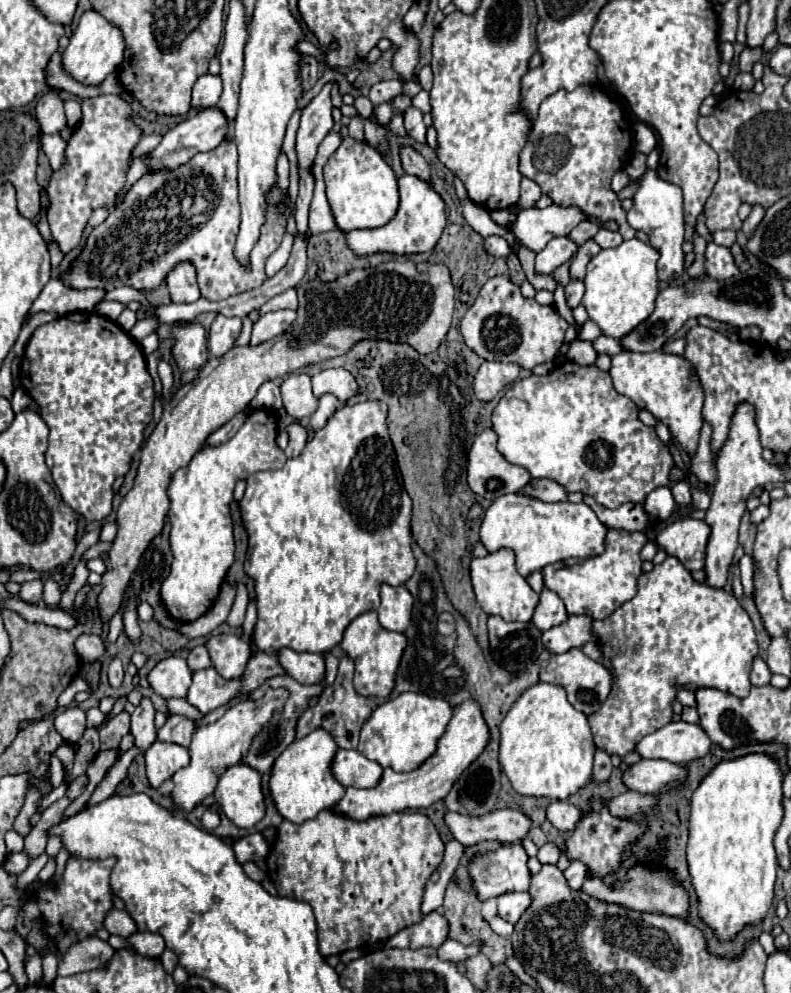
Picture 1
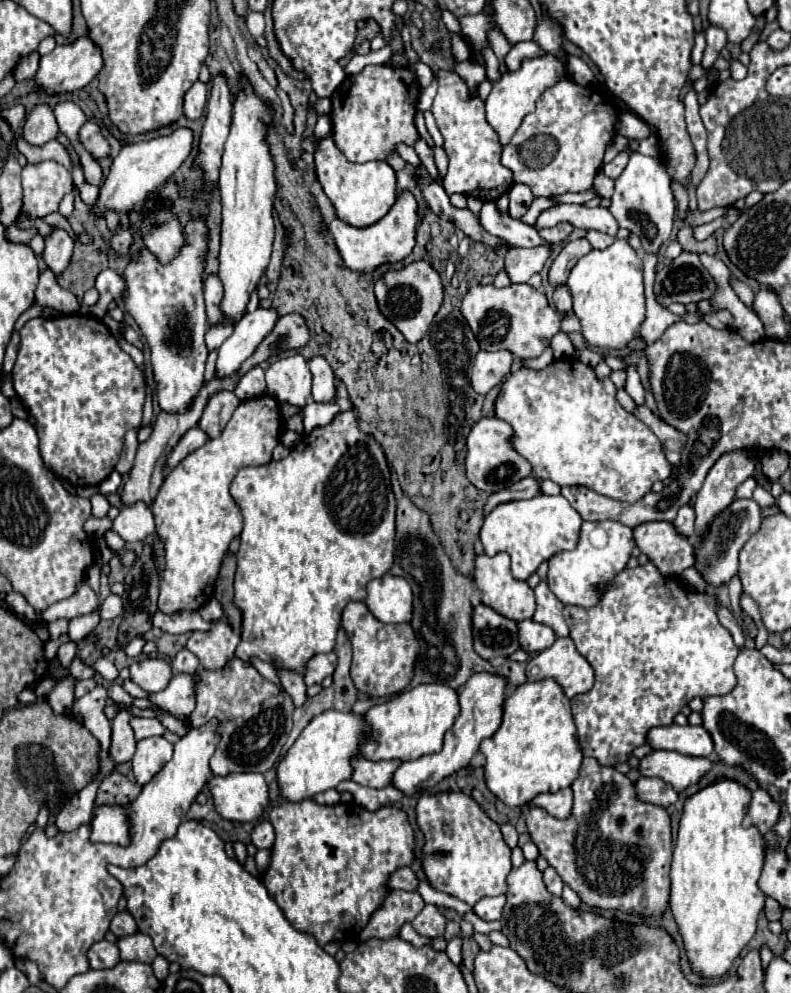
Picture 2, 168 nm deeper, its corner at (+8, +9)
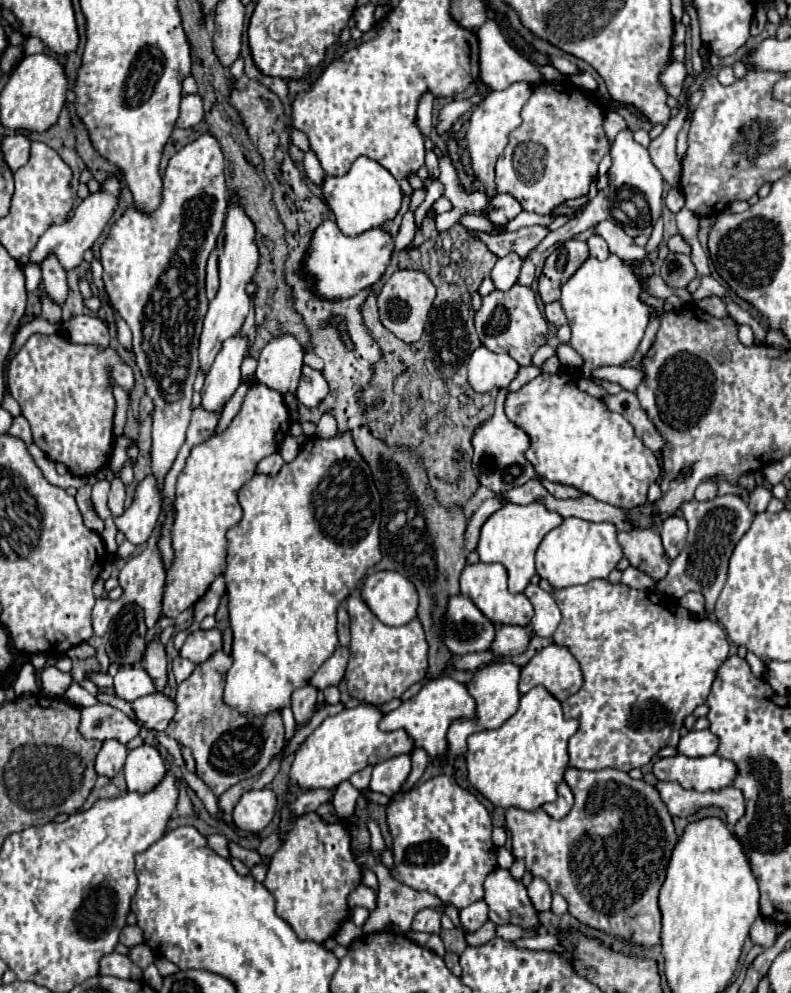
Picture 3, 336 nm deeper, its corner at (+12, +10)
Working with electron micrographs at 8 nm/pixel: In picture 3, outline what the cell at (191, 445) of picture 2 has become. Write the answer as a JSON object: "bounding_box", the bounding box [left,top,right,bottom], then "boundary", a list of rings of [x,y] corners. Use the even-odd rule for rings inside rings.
{"bounding_box":[114,474,162,546],"boundary":[[[154,474],[146,476],[134,490],[132,504],[124,510],[124,514],[114,518],[114,524],[120,532],[124,532],[126,540],[130,540],[134,546],[148,540],[162,506],[162,494],[160,486]]]}

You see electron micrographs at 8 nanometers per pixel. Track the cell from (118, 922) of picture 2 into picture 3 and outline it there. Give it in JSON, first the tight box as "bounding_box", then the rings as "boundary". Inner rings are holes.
{"bounding_box":[120,926,144,946],"boundary":[[[124,926],[124,930],[120,932],[120,942],[124,946],[136,946],[136,944],[142,944],[144,938],[142,938],[142,930],[138,926]]]}

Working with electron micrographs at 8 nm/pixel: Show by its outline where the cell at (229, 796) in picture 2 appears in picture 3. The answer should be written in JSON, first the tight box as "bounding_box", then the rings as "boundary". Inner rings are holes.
{"bounding_box":[232,788,276,832],"boundary":[[[268,788],[248,790],[240,796],[240,802],[234,806],[232,816],[234,824],[246,832],[264,830],[276,814],[276,794]]]}

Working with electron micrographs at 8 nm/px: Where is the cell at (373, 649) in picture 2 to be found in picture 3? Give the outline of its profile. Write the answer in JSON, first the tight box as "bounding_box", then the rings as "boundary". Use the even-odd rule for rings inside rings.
{"bounding_box":[344,596,428,704],"boundary":[[[350,596],[346,600],[346,610],[350,614],[352,642],[344,678],[352,698],[368,704],[382,704],[392,698],[400,698],[406,688],[424,678],[428,668],[428,644],[416,618],[404,626],[386,626],[370,612],[370,608],[358,596]]]}

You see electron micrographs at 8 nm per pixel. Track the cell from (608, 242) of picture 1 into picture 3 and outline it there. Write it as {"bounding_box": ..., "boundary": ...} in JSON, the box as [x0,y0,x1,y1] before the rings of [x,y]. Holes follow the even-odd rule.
{"bounding_box":[586,234,610,260],"boundary":[[[594,234],[594,236],[590,236],[586,242],[588,242],[588,246],[590,246],[590,256],[594,256],[594,258],[598,258],[598,260],[608,258],[610,250],[608,250],[604,238],[600,238],[600,236]]]}

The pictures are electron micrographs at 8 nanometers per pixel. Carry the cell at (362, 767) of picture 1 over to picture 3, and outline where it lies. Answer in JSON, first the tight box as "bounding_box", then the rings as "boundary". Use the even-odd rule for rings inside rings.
{"bounding_box":[368,754,410,796],"boundary":[[[408,754],[388,758],[374,766],[368,788],[372,792],[394,796],[400,790],[402,782],[406,780],[408,772],[410,772],[410,756]]]}

